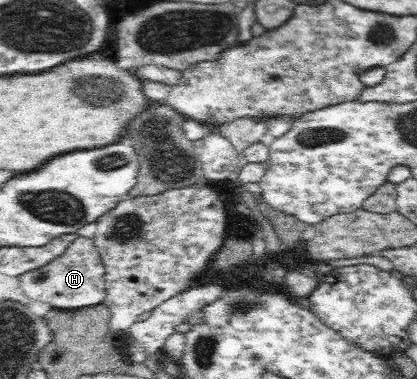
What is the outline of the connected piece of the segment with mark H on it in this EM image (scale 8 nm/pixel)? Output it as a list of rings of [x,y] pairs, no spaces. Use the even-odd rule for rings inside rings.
[[[78,236],[67,247],[63,256],[55,258],[46,266],[29,270],[19,276],[19,286],[33,300],[49,302],[53,308],[81,308],[95,306],[104,298],[104,265],[96,250],[93,238]]]

